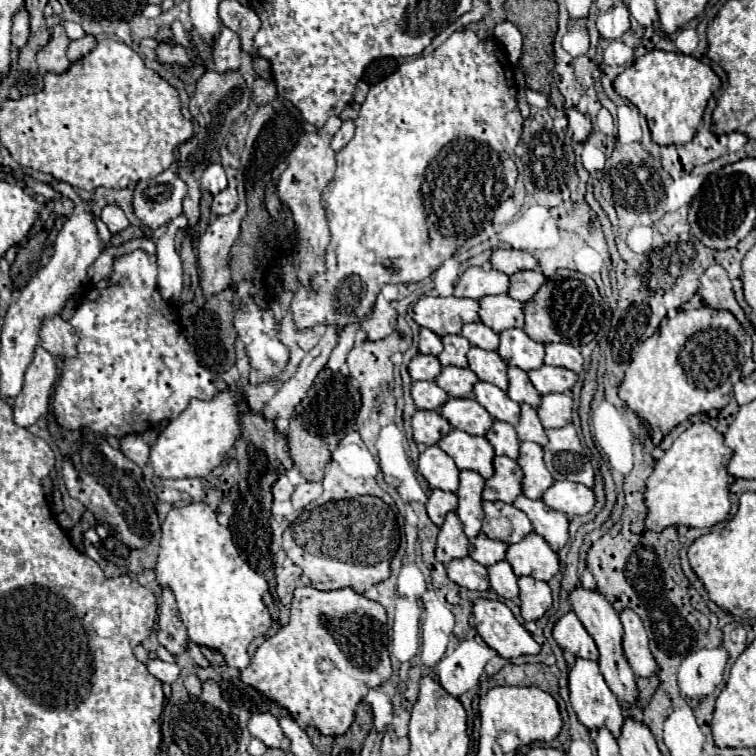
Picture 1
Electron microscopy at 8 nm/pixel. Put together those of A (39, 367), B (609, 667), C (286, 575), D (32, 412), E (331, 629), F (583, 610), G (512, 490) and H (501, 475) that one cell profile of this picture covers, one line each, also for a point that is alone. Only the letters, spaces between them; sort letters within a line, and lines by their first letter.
A D
B F
C
E
G H

